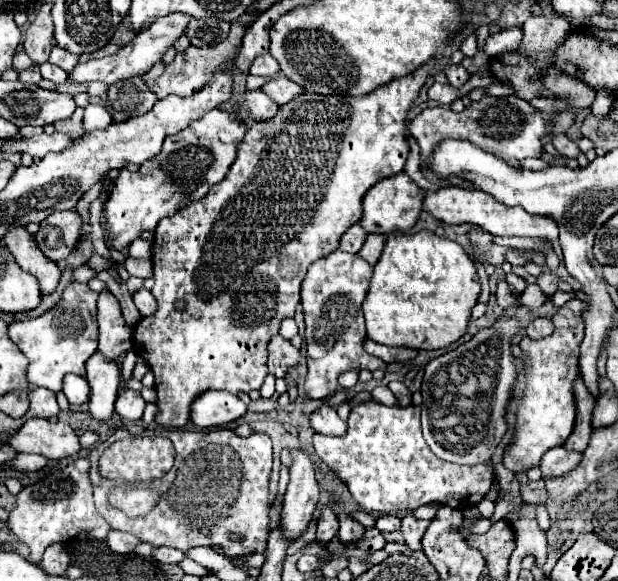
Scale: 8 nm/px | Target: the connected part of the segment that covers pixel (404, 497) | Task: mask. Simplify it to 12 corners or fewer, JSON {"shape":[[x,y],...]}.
{"shape":[[358,403],[314,449],[368,513],[476,507],[494,463],[438,459],[420,407]]}

